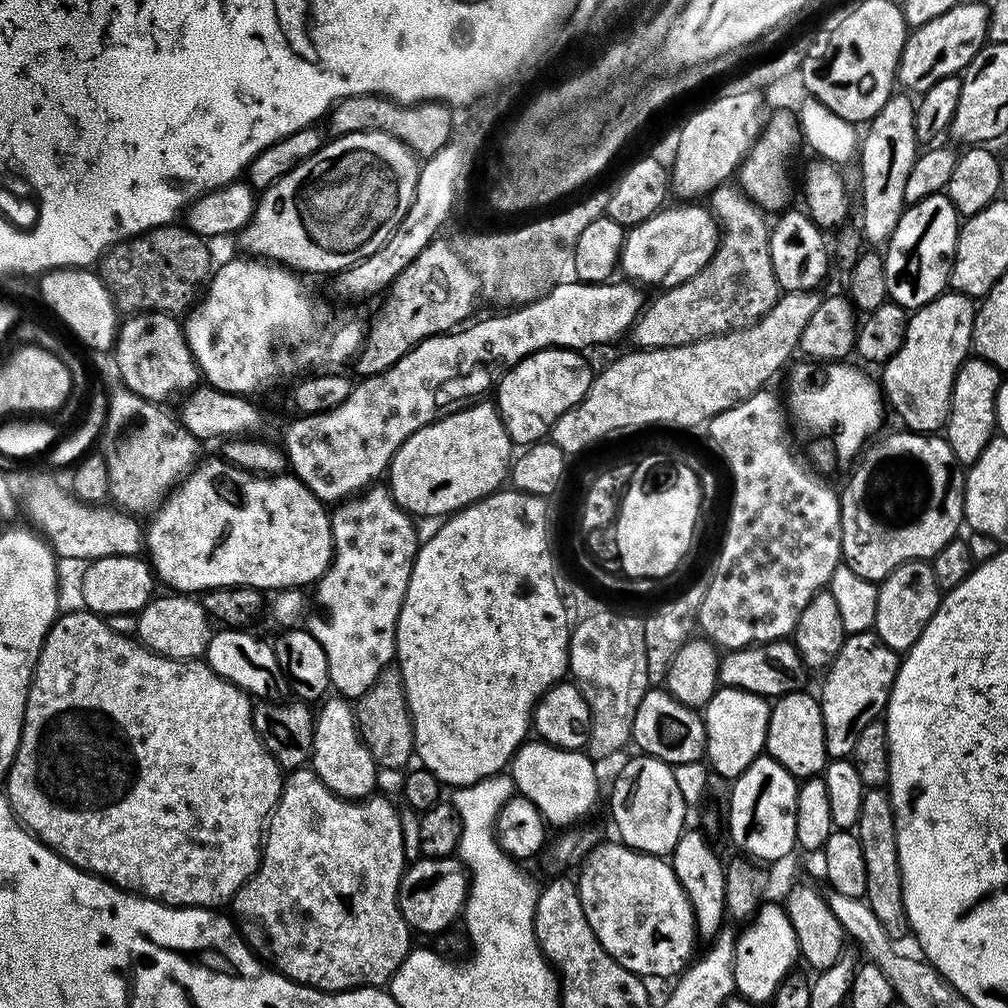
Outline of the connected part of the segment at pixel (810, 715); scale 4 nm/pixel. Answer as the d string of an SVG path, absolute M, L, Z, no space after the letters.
M808 690L788 692L771 705L768 714L767 755L774 757L797 778L819 776L830 757L826 750L826 734L819 699Z

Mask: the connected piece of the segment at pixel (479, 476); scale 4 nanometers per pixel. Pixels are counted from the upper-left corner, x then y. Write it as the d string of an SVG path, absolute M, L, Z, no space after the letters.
M495 403L472 404L461 412L442 416L433 419L432 423L418 429L414 434L410 434L410 438L402 442L402 446L393 454L392 462L388 465L386 480L389 480L387 483L390 485L392 496L405 512L416 518L419 516L444 518L449 514L455 514L460 509L484 499L485 496L491 496L503 485L500 483L503 480L505 483L510 476L514 445L504 429L504 423Z

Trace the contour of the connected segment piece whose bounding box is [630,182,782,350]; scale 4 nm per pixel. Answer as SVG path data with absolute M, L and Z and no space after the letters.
M732 182L716 187L709 194L708 201L708 209L720 233L718 248L713 258L694 277L667 287L660 296L645 305L630 330L633 345L639 349L673 348L706 337L749 329L756 326L780 300L782 289L771 263L764 262L761 272L747 272L748 250L752 244L766 246L771 236L770 222L763 211Z

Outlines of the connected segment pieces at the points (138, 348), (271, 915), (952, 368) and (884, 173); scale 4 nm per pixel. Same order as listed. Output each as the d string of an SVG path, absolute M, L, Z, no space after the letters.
M151 310L134 315L138 316L132 316L125 324L123 321L119 325L114 345L114 363L120 371L120 379L124 385L152 403L164 402L164 399L176 392L184 394L195 389L202 375L177 317Z
M285 790L281 792L280 800L266 825L260 864L254 875L232 897L230 909L232 908L233 913L231 912L231 915L234 917L234 923L240 935L248 943L248 947L265 964L275 968L277 972L281 972L287 980L292 980L295 984L304 984L307 988L317 988L319 992L351 992L354 988L387 985L413 947L413 933L408 927L406 918L402 918L398 906L400 879L403 878L406 867L400 812L390 801L383 800L380 794L373 794L367 800L344 800L333 792L319 791L291 792L291 790Z
M951 290L931 300L926 306L915 309L908 317L906 338L902 342L902 350L898 350L892 358L883 365L884 380L882 392L887 403L900 415L900 420L909 432L936 434L947 425L950 411L950 389L956 381L956 372L969 359L972 352L972 327L976 321L977 305L973 297L961 296Z
M896 94L886 102L886 106L882 106L882 110L878 110L876 116L867 121L865 128L868 129L862 132L862 139L858 144L860 188L864 191L864 201L860 204L860 224L864 228L869 227L868 240L872 243L869 245L887 245L896 217L905 210L906 178L910 178L910 166L914 166L918 155L915 117L913 97Z

